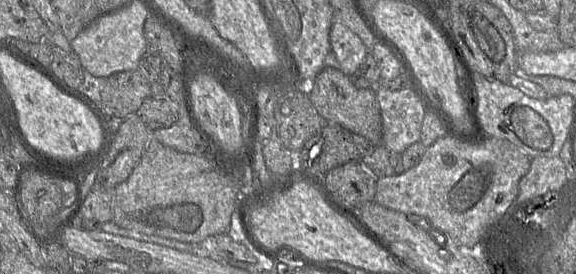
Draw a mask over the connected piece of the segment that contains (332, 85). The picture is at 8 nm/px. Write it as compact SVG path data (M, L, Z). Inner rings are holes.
M324 67L310 85L309 99L327 123L336 123L363 136L373 145L381 143L382 120L375 88L358 89L341 70Z

